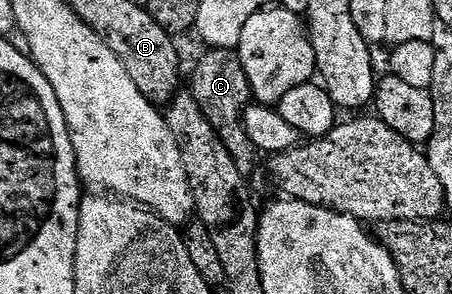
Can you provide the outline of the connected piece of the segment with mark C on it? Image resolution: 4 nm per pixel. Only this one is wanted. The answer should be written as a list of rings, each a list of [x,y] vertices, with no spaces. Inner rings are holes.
[[[210,47],[205,52],[194,69],[194,98],[196,103],[200,103],[200,111],[204,111],[208,123],[212,123],[216,135],[220,135],[224,147],[228,147],[232,159],[236,159],[236,167],[240,167],[242,173],[253,174],[254,160],[259,160],[260,154],[254,148],[252,139],[248,139],[248,131],[242,122],[243,112],[252,103],[248,75],[244,73],[242,60],[234,49]]]

